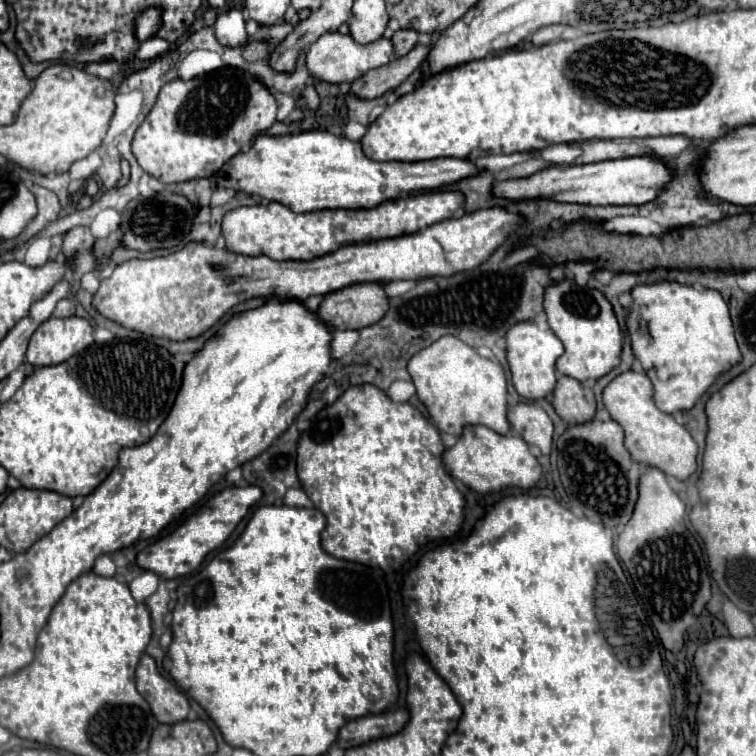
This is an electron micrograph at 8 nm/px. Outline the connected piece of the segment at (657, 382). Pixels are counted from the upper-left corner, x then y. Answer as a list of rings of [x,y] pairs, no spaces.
[[[653,282],[639,284],[631,290],[633,302],[627,310],[625,326],[629,330],[631,348],[635,358],[641,362],[645,374],[653,382],[653,402],[661,412],[689,410],[697,402],[697,398],[707,392],[707,388],[715,382],[715,378],[725,372],[729,366],[739,362],[739,346],[735,344],[735,334],[731,328],[731,318],[727,312],[727,302],[717,290],[705,288],[697,290],[679,282]]]

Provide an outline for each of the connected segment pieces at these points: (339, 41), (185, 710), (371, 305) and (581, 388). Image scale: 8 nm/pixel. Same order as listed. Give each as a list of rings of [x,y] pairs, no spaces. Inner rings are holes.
[[[339,32],[323,34],[317,42],[309,46],[309,52],[305,54],[305,66],[309,74],[317,80],[329,82],[329,84],[341,84],[341,82],[355,82],[363,74],[367,74],[373,68],[381,68],[387,64],[387,60],[393,58],[393,44],[387,38],[379,38],[371,44],[357,44],[351,36],[343,36]]]
[[[143,654],[139,660],[135,682],[139,694],[151,706],[151,712],[157,722],[161,724],[175,724],[185,720],[189,714],[189,700],[187,696],[169,680],[165,680],[157,672],[157,664],[151,656]]]
[[[351,284],[327,294],[319,306],[319,316],[335,330],[361,330],[379,322],[389,310],[385,284]]]
[[[561,376],[553,388],[553,408],[561,420],[571,424],[583,424],[595,418],[595,396],[589,384],[575,378]]]

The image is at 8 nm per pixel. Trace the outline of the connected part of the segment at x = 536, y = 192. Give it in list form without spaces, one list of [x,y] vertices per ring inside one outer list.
[[[633,156],[623,160],[605,160],[597,164],[583,164],[571,168],[543,168],[541,172],[529,178],[495,181],[493,194],[509,200],[525,198],[553,198],[559,202],[577,202],[577,204],[647,204],[655,200],[673,180],[671,168],[657,156]]]

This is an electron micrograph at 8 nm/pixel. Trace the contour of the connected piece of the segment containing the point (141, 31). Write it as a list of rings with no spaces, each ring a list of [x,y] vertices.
[[[151,8],[151,10],[143,12],[143,16],[137,18],[135,28],[137,28],[137,36],[139,36],[141,42],[151,38],[159,30],[159,10]]]

